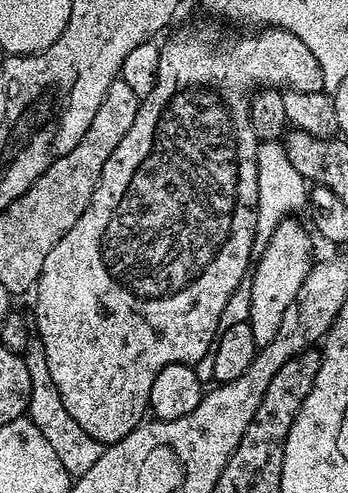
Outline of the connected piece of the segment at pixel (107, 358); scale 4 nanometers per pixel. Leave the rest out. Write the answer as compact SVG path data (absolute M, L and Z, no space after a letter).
M188 23L185 27L178 28L168 40L163 40L160 48L160 60L158 61L158 77L156 78L154 89L150 89L150 93L141 98L138 117L134 117L134 125L130 125L130 129L126 129L126 137L122 137L122 141L118 141L118 149L114 149L114 153L110 153L110 157L102 169L102 177L94 189L94 197L90 197L90 205L86 205L86 213L82 213L82 217L78 217L78 221L74 221L74 229L70 229L66 233L66 237L62 237L62 241L58 241L58 245L54 245L54 249L50 249L50 254L46 256L46 261L42 264L42 273L38 277L38 281L34 288L34 296L36 295L35 334L38 335L42 341L42 348L45 349L46 362L50 367L50 374L54 379L54 385L57 386L58 393L61 394L62 403L65 406L66 412L70 413L70 416L78 421L78 425L80 425L90 437L96 438L97 441L103 445L122 441L122 437L126 437L126 433L130 433L135 427L145 422L146 400L150 393L150 385L154 381L156 374L162 369L166 369L166 365L170 365L171 363L196 365L199 364L199 359L207 360L209 358L210 352L214 346L214 340L222 327L220 321L222 309L226 307L226 301L230 301L232 294L236 291L237 287L245 282L246 276L249 274L250 264L254 259L254 251L252 255L252 243L255 244L257 242L256 206L258 205L258 161L256 160L258 140L252 128L249 99L249 96L253 94L254 88L257 85L275 85L280 89L289 87L294 91L325 90L324 78L322 77L322 65L318 65L318 57L314 57L314 53L310 53L310 49L306 49L306 41L294 37L294 33L284 31L281 27L266 27L257 30L257 32L257 35L235 35L232 31L223 31L216 23Z

